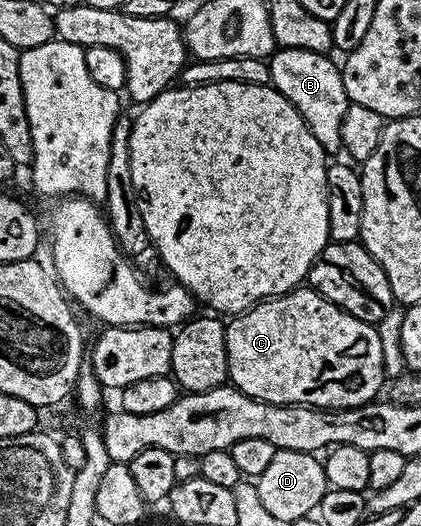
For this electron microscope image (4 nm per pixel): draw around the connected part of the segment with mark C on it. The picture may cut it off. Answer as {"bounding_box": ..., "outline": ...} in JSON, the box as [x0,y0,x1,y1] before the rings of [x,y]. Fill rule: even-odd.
{"bounding_box":[227,286,385,408],"outline":[[[300,286],[283,296],[272,296],[270,300],[262,300],[259,304],[237,316],[230,317],[227,329],[227,357],[229,358],[229,370],[227,375],[234,387],[240,388],[249,398],[257,398],[261,402],[270,404],[304,404],[310,408],[356,408],[362,404],[372,403],[379,391],[385,388],[385,373],[383,371],[383,354],[381,352],[381,338],[376,325],[361,322],[361,318],[353,318],[345,310],[338,308],[333,302],[329,302],[320,292],[314,292],[310,286]]]}

